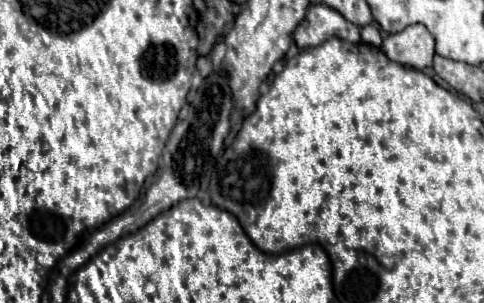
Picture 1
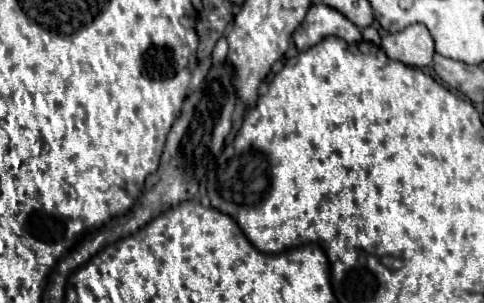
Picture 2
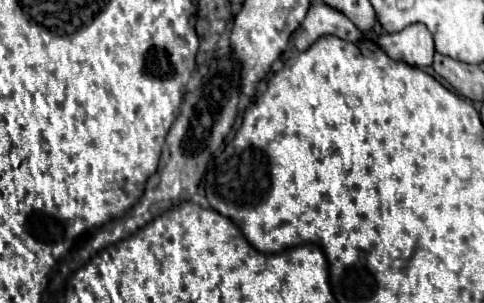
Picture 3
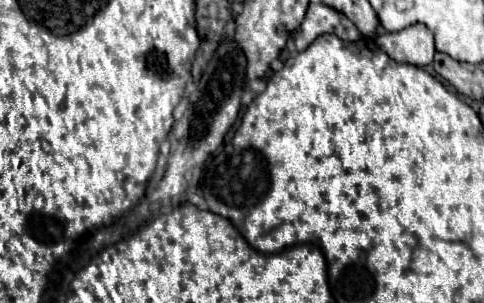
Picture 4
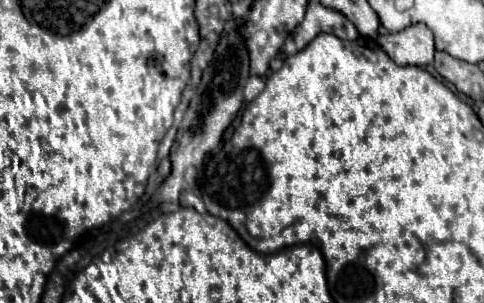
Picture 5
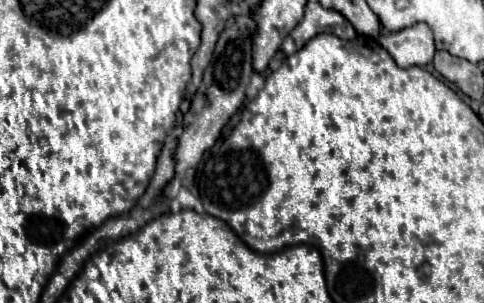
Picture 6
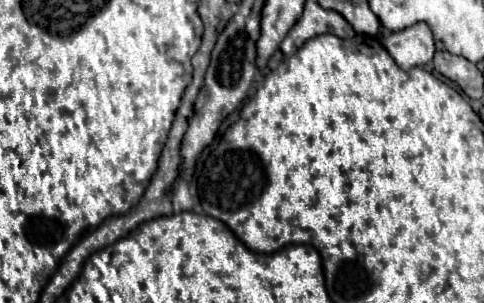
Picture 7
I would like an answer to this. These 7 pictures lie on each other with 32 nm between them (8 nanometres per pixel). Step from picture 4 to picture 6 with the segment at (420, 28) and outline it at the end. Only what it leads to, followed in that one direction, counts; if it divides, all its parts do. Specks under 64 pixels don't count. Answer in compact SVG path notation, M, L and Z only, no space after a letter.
M422 22L394 34L380 36L378 42L400 68L426 66L432 62L436 52L432 30Z

